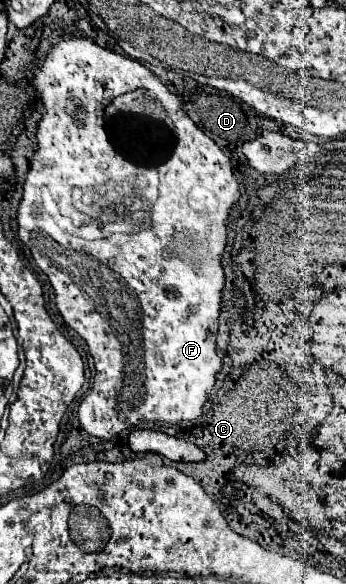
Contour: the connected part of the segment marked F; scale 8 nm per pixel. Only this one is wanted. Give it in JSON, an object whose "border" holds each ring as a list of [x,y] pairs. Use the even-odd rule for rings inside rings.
{"border":[[[64,38],[60,40],[40,70],[34,76],[34,88],[42,96],[44,102],[44,118],[38,124],[38,152],[30,164],[24,182],[24,196],[18,208],[18,232],[22,242],[30,248],[40,270],[50,278],[56,292],[56,306],[64,318],[64,322],[74,328],[88,344],[88,350],[94,358],[96,376],[92,392],[80,402],[78,418],[80,426],[102,440],[112,440],[126,428],[134,428],[138,422],[180,422],[180,420],[196,420],[202,416],[202,406],[214,386],[216,374],[222,368],[222,360],[216,354],[216,332],[218,332],[218,316],[224,288],[224,268],[220,264],[224,244],[226,244],[226,218],[230,208],[238,202],[238,182],[232,174],[230,160],[222,154],[222,150],[188,118],[182,110],[178,98],[140,62],[116,54],[112,50],[96,46],[88,38]],[[132,194],[142,194],[144,202],[152,204],[152,228],[142,230],[138,234],[114,232],[114,214],[124,214],[124,208],[132,206],[126,202]]]}

